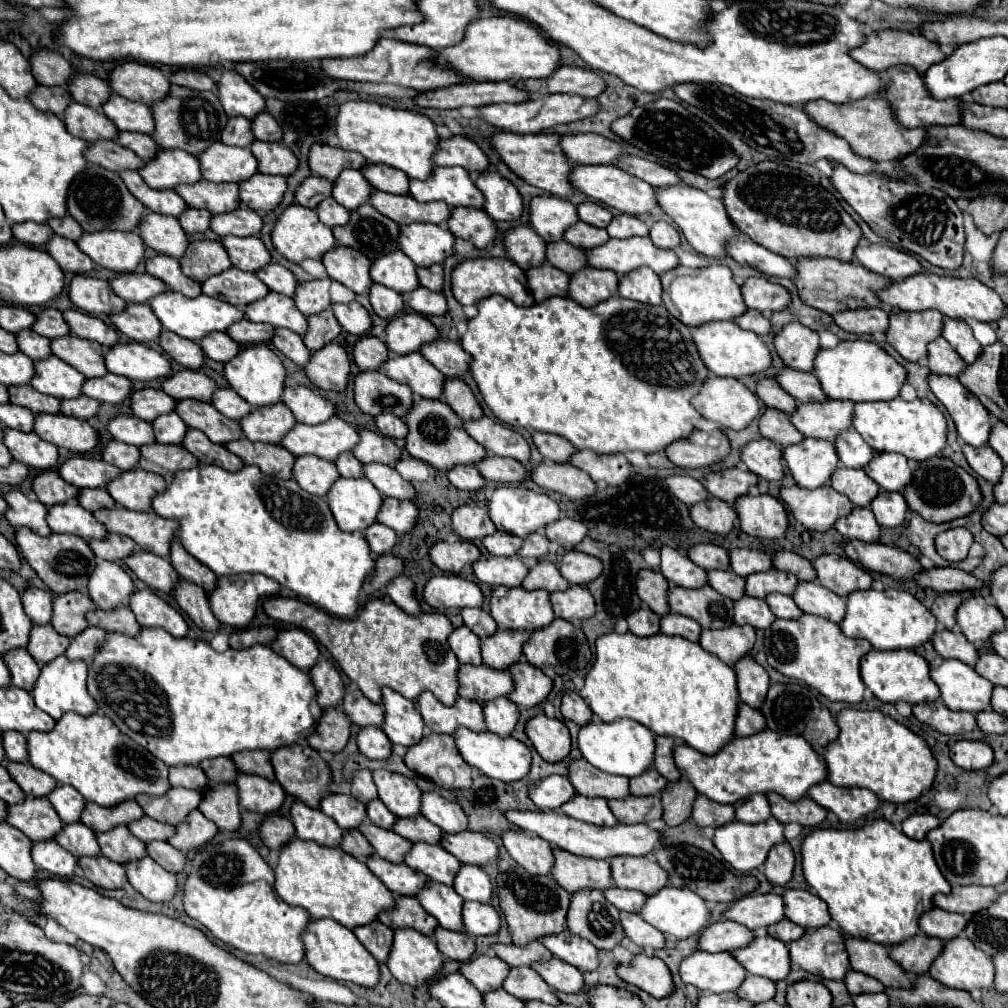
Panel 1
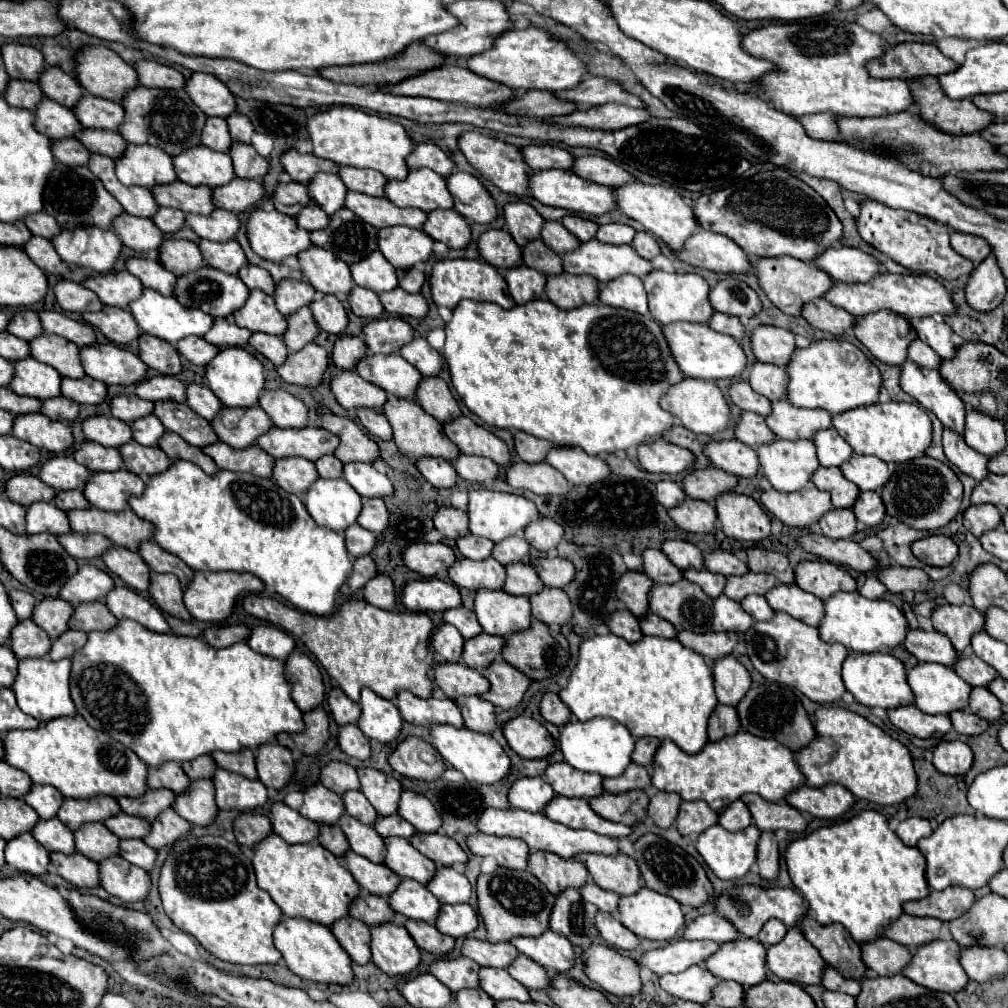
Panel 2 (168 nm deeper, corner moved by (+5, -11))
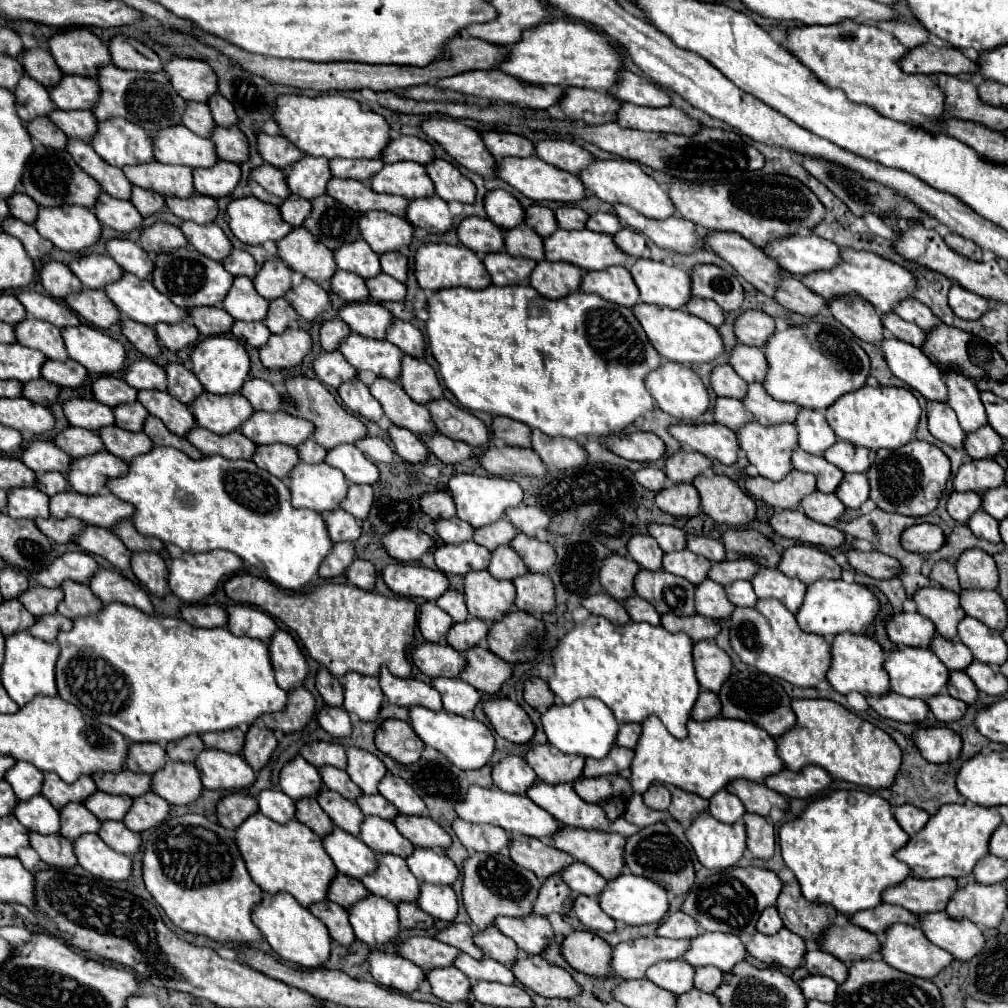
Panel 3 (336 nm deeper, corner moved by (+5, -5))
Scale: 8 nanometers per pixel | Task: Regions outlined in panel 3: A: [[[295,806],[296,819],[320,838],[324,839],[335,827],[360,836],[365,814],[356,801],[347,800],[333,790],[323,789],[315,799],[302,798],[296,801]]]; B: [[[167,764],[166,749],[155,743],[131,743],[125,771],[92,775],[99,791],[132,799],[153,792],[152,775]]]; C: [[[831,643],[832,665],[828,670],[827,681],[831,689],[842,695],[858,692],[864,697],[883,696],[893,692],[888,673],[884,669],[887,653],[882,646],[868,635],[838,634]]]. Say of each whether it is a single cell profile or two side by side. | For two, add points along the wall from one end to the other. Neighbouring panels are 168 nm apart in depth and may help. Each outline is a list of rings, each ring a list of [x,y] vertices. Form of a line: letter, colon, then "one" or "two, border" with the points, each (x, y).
A: two, border (315, 798), (326, 812), (335, 826)
B: two, border (125, 769), (148, 773), (151, 776)
C: one

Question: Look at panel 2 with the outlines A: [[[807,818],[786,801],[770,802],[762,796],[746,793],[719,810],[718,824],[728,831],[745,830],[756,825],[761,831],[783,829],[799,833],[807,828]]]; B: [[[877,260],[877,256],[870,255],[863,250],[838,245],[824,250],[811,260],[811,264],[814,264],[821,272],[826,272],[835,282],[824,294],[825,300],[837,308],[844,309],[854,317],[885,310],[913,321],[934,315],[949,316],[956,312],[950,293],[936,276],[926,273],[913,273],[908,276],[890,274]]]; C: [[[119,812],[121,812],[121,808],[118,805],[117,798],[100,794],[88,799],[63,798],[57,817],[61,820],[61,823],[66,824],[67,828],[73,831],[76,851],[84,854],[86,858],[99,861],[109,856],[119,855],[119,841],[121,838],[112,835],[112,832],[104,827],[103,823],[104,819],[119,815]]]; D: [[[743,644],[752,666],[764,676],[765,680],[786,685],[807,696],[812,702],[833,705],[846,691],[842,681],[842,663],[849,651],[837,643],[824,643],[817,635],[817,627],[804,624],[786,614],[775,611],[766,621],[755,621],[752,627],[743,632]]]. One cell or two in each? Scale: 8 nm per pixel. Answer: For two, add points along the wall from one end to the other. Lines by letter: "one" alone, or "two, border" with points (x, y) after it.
A: two, border (741, 799), (747, 807), (753, 824)
B: two, border (885, 270), (879, 271), (864, 282), (837, 281), (835, 283)
C: two, border (102, 822), (85, 822), (73, 831)
D: one

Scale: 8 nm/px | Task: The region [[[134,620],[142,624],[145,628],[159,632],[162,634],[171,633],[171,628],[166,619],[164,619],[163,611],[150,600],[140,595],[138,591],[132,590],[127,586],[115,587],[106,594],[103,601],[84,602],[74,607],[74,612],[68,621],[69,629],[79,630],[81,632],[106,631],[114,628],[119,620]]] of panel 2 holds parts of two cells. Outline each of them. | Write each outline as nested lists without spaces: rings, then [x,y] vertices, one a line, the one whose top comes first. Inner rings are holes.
[[[127,586],[110,590],[103,599],[103,604],[106,604],[108,611],[112,612],[118,621],[134,620],[153,632],[171,633],[170,625],[166,623],[163,611],[160,611],[157,605],[140,595],[138,591]]]
[[[103,601],[84,602],[74,607],[68,621],[69,629],[81,632],[106,631],[114,628],[118,620],[108,611]]]

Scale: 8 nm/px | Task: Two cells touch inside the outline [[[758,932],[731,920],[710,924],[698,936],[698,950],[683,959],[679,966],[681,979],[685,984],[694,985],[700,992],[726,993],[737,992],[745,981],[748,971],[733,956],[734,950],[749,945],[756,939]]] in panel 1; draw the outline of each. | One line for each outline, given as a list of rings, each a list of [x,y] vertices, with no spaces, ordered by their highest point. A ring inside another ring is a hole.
[[[731,920],[710,924],[698,936],[698,950],[733,952],[749,945],[756,939],[758,932]]]
[[[702,950],[683,959],[679,973],[685,984],[694,985],[701,993],[737,992],[748,975],[732,952]]]

